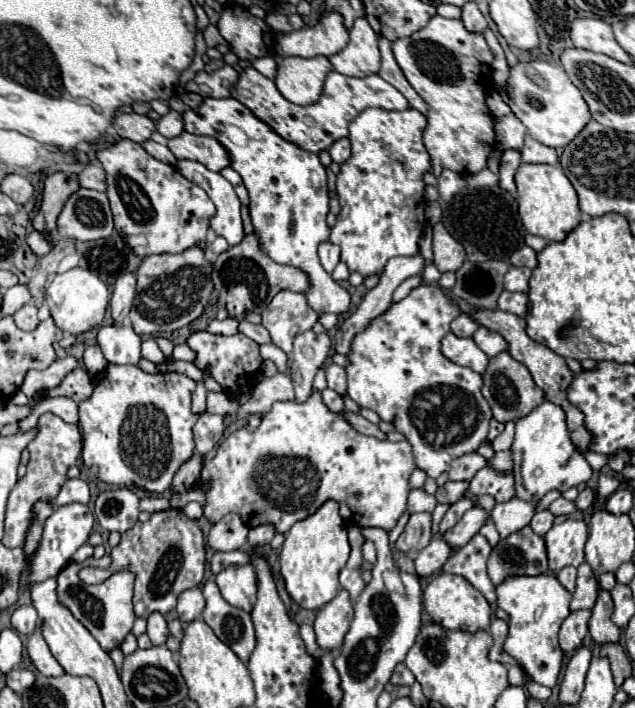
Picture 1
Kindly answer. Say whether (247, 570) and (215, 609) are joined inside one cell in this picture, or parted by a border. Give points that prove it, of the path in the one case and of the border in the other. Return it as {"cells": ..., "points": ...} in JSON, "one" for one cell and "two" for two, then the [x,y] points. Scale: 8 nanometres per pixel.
{"cells":"two","points":[[212,576],[217,587],[219,587],[221,595],[233,607],[250,612]]}

